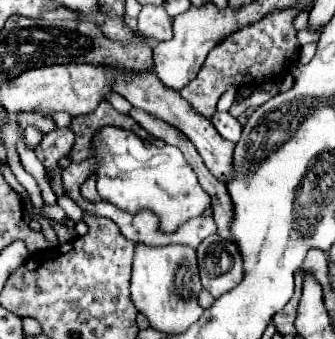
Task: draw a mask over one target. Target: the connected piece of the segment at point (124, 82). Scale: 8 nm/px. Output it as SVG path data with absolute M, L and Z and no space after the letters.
M140 72L140 74L134 74L134 76L130 76L130 74L120 76L120 78L116 80L114 90L116 90L120 96L124 96L134 108L140 108L140 110L144 110L144 112L148 112L148 114L154 114L156 118L160 118L160 120L168 122L170 126L178 128L180 132L184 132L184 134L190 138L190 142L196 146L196 150L200 152L200 156L202 156L204 164L208 166L208 170L210 170L216 178L220 178L222 182L226 182L226 180L230 178L234 142L224 140L224 138L214 130L214 126L212 126L212 122L210 122L208 118L204 118L202 114L194 112L194 110L190 108L190 104L188 104L176 90L164 86L154 72L148 72L148 74Z

